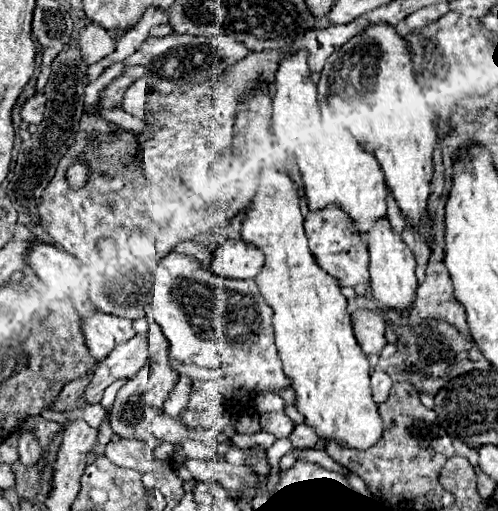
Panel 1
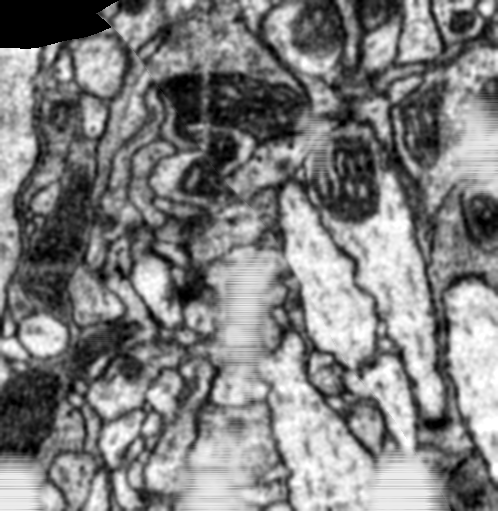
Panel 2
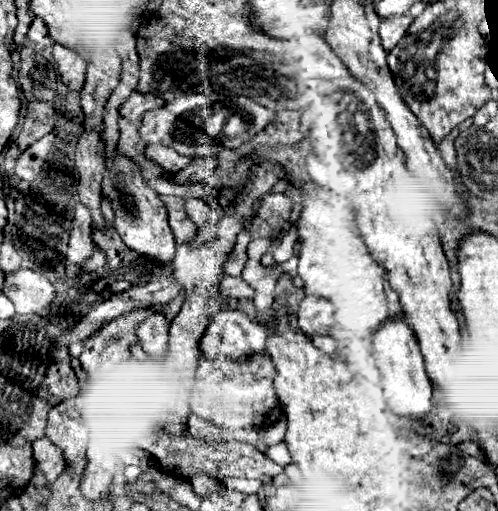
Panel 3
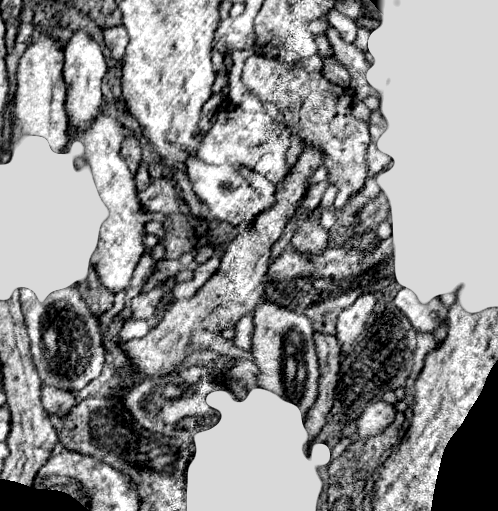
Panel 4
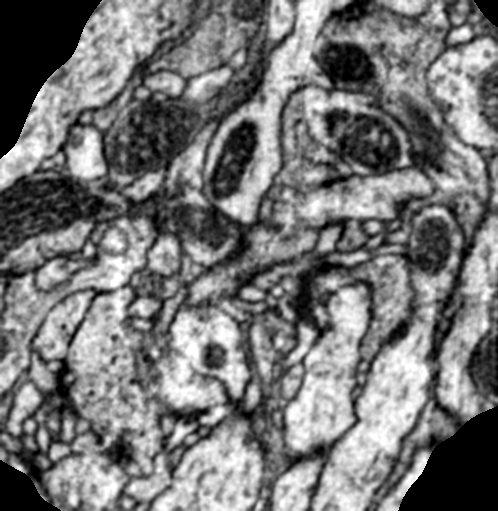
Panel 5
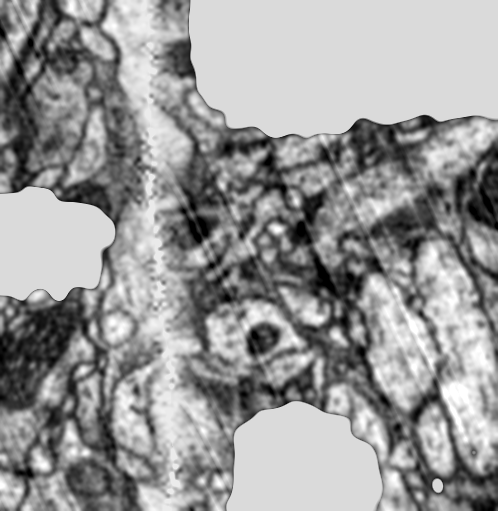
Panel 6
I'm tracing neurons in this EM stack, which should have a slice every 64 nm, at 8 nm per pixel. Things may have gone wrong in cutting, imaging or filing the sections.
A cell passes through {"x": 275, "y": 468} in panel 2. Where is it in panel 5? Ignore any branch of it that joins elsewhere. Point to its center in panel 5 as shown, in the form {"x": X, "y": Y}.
{"x": 178, "y": 389}

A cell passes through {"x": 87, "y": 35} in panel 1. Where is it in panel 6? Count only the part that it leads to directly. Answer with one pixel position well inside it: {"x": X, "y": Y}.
{"x": 92, "y": 37}

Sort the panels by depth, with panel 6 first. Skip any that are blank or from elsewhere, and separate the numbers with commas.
6, 5, 4, 3, 2, 1

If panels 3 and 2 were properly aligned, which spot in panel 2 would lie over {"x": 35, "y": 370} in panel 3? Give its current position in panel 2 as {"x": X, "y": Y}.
{"x": 41, "y": 412}

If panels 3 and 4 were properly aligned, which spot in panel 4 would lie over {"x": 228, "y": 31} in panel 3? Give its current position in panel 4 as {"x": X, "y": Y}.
{"x": 148, "y": 491}

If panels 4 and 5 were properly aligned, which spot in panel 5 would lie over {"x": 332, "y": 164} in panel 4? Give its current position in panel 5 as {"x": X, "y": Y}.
{"x": 110, "y": 325}

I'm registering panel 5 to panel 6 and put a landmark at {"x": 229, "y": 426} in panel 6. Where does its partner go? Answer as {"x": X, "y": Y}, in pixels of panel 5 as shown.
{"x": 130, "y": 405}

